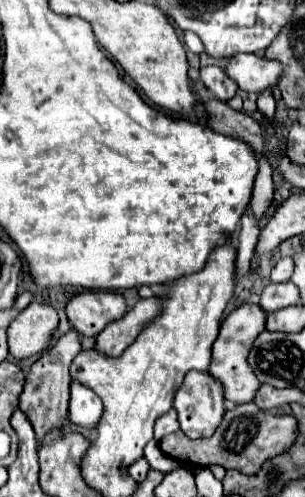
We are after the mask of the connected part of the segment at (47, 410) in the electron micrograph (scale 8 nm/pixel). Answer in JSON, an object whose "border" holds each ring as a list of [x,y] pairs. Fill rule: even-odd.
{"border":[[[71,328],[67,334],[63,334],[59,338],[59,342],[53,348],[43,352],[43,356],[31,366],[31,370],[27,374],[25,388],[19,396],[19,410],[25,412],[25,416],[29,418],[31,426],[35,430],[35,436],[37,436],[37,444],[41,444],[41,440],[49,432],[63,430],[65,420],[69,418],[69,386],[71,386],[69,364],[79,352],[81,352],[79,334]]]}

